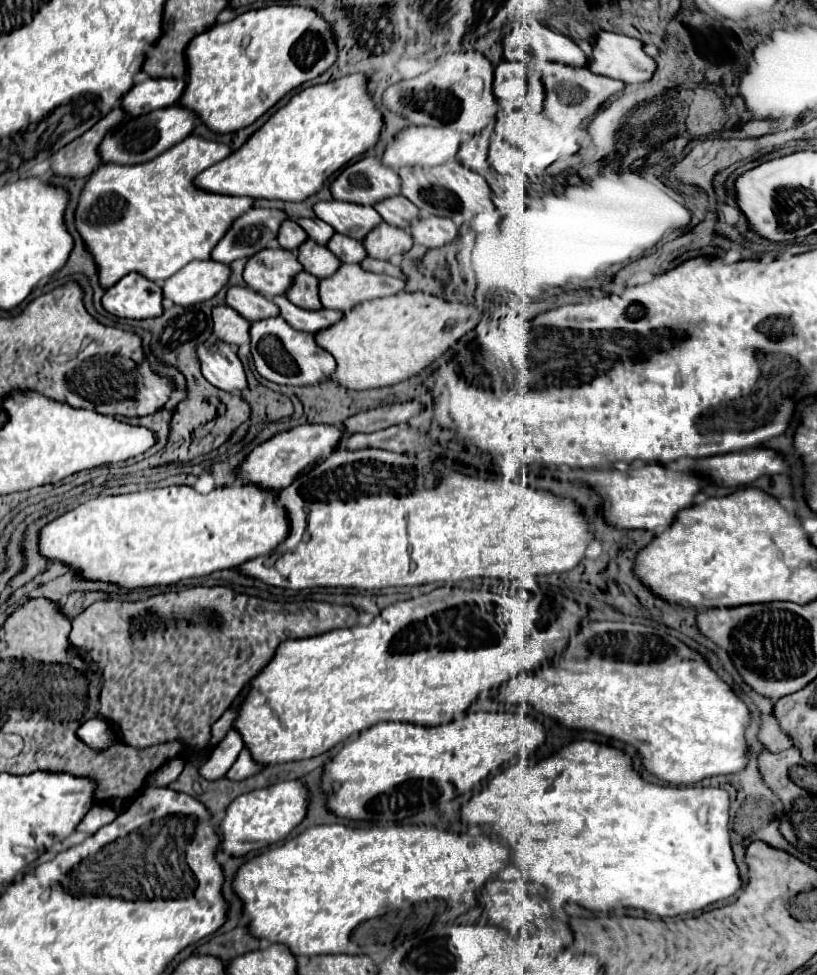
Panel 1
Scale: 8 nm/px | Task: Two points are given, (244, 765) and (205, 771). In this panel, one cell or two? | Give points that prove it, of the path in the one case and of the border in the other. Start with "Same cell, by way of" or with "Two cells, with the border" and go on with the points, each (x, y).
Two cells, with the border (225, 778), (225, 774), (238, 758), (240, 751), (245, 748)

